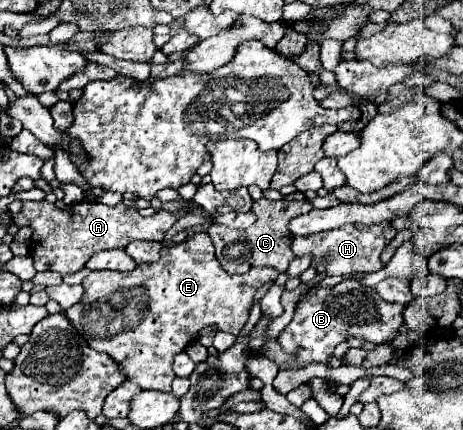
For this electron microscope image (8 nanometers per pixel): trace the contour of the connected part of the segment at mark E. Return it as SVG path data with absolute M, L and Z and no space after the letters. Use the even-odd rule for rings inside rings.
M194 232L186 242L162 246L160 254L158 262L140 264L128 274L116 270L90 272L82 282L84 298L66 310L68 320L86 342L96 352L110 354L114 362L126 368L126 380L142 390L170 390L172 360L198 338L200 330L212 326L238 336L248 322L258 288L280 276L270 266L230 276L216 260L212 240L204 232ZM116 308L126 308L126 316L118 316Z

